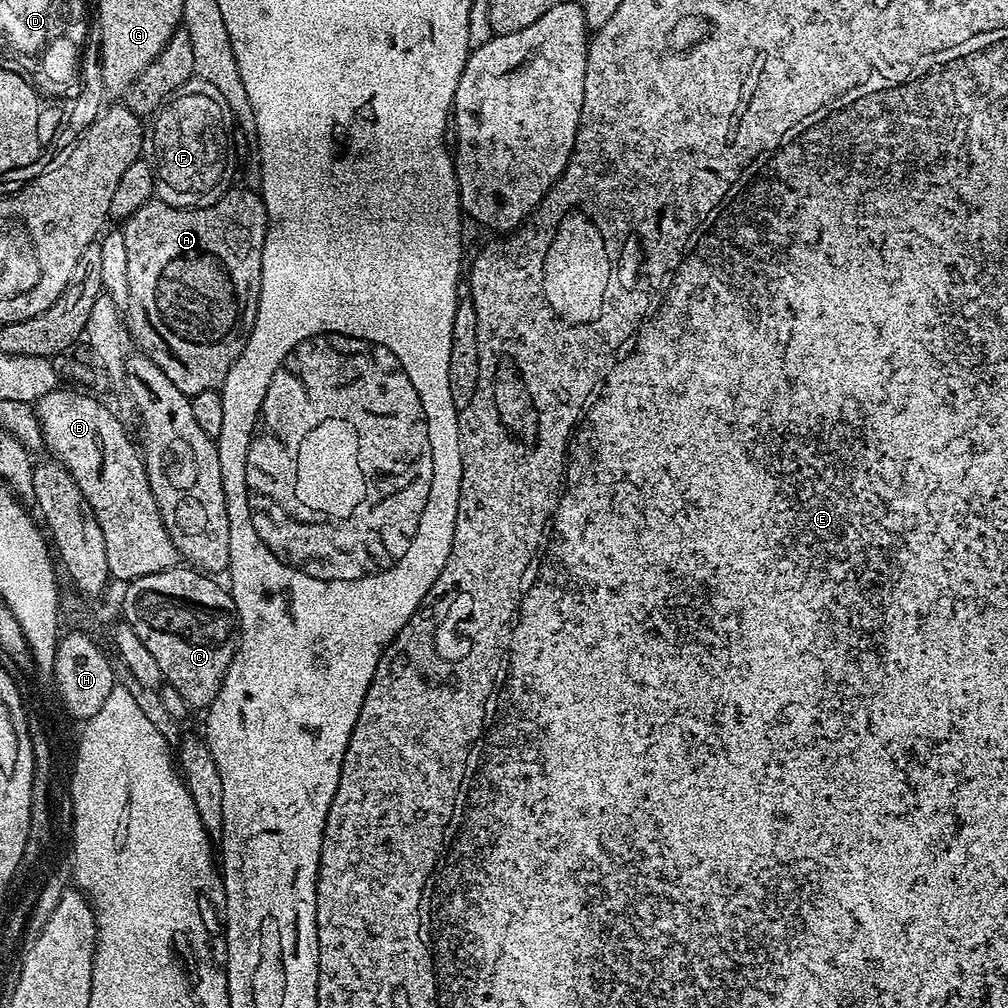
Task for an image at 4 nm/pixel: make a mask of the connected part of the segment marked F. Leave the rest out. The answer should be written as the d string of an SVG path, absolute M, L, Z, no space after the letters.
M187 80L164 101L146 128L143 155L154 170L156 196L179 208L205 208L218 202L234 184L235 139L226 98L210 82Z

